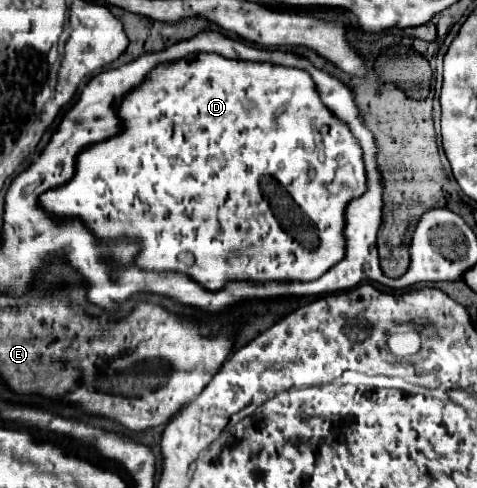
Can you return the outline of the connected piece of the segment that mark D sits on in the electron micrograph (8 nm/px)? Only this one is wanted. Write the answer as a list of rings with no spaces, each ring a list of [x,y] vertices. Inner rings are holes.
[[[201,53],[191,55],[187,59],[169,63],[165,67],[155,69],[143,85],[133,89],[125,95],[123,105],[119,107],[119,117],[123,119],[123,133],[111,137],[109,141],[95,143],[87,147],[77,157],[75,177],[59,187],[51,189],[41,195],[41,205],[53,213],[55,217],[79,217],[101,241],[109,241],[115,237],[133,237],[141,243],[141,253],[137,255],[137,265],[143,269],[153,271],[179,271],[193,277],[205,289],[217,291],[231,279],[255,279],[255,281],[269,281],[269,279],[297,279],[297,281],[311,281],[321,277],[329,267],[345,255],[345,239],[343,239],[343,213],[351,199],[363,195],[365,191],[365,169],[363,169],[363,151],[357,145],[351,131],[345,127],[343,121],[333,117],[325,105],[321,103],[311,77],[301,69],[291,67],[277,67],[269,63],[253,63],[253,61],[233,61],[219,57],[215,53]],[[351,165],[357,185],[349,187],[343,185],[341,189],[333,191],[331,183],[339,169]]]

